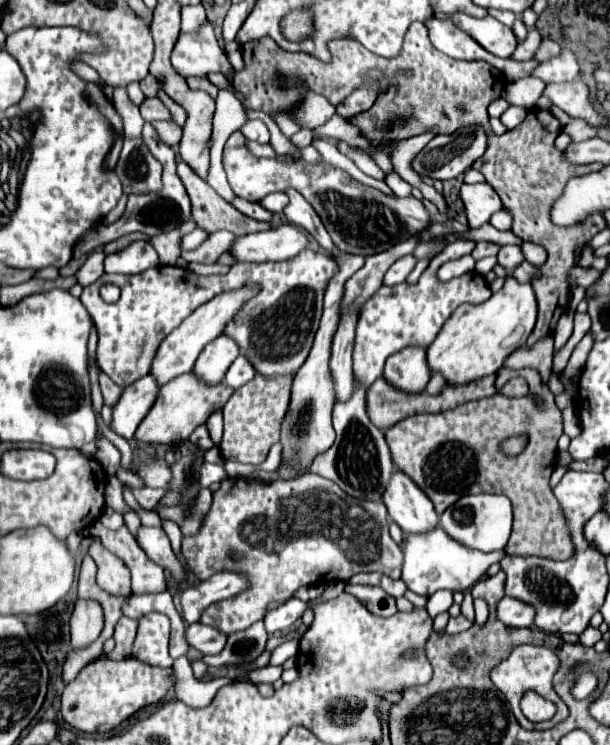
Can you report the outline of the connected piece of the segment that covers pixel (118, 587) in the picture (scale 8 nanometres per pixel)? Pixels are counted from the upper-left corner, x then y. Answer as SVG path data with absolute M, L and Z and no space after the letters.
M94 540L90 544L88 554L94 558L98 566L98 586L110 594L128 596L130 590L130 568L116 554L106 550L102 542Z

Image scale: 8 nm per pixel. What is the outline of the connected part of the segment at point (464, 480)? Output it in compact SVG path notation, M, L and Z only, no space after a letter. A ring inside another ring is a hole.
M504 366L496 372L496 386L504 386L514 376L522 376L528 382L530 396L506 398L496 394L460 404L448 412L414 414L388 428L386 442L394 464L426 492L438 514L464 494L504 492L514 508L514 526L506 552L568 560L574 556L574 544L564 512L550 488L550 474L556 468L556 442L562 434L562 414L554 404L552 392L546 392L540 374L534 368L512 370ZM524 432L530 436L530 442L518 456L518 462L510 462L502 452L498 452L498 444L508 436Z

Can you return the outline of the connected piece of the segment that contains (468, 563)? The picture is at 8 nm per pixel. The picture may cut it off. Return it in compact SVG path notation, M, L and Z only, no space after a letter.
M436 526L432 532L426 534L406 534L402 544L404 554L404 566L402 566L402 580L404 584L420 594L420 596L432 596L436 590L468 590L472 584L476 584L488 570L490 564L500 562L504 552L480 552L474 548L468 548L460 544L458 540L452 540L446 536L446 532Z

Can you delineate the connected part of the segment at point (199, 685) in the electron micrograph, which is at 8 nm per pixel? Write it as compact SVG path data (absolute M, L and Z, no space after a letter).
M182 656L174 662L170 678L172 678L172 688L174 688L176 698L194 706L194 708L202 708L202 706L210 704L210 700L218 692L218 688L222 688L224 684L230 682L230 678L216 678L216 680L208 680L208 682L198 682L192 674L192 666L186 656Z

